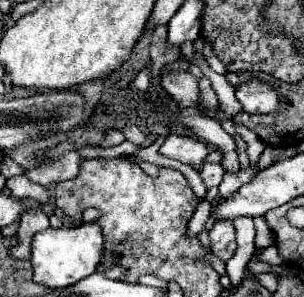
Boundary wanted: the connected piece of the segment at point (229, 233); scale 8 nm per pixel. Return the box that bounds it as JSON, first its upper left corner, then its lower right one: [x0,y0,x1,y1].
[210,221,236,261]

